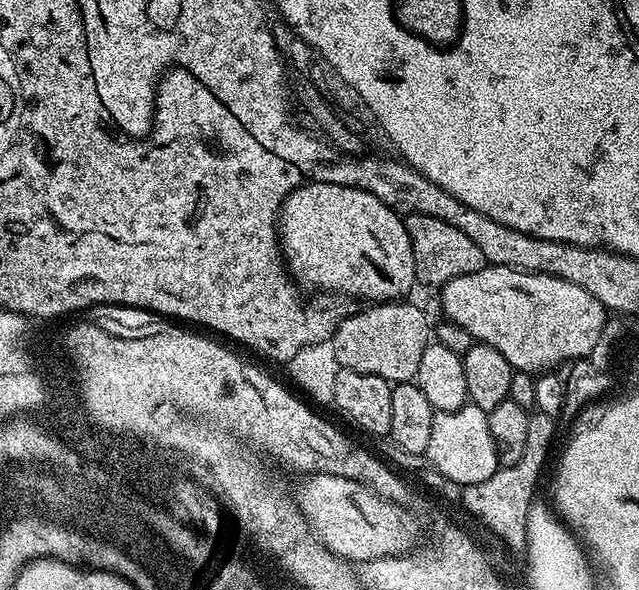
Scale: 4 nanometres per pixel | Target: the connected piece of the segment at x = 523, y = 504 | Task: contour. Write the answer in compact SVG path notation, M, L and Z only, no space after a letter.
M533 414L530 418L530 434L526 436L526 453L522 461L513 467L497 467L496 472L486 481L463 488L462 507L465 507L484 527L489 527L508 547L518 553L525 550L527 544L527 513L536 494L536 482L544 471L544 462L548 459L548 450L552 447L552 438L556 435L557 420L551 415Z

